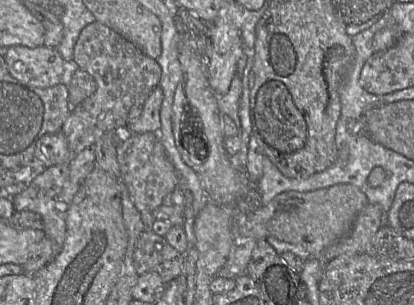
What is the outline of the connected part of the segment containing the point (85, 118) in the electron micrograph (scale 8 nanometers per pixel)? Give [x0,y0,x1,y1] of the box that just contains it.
[62,21,162,162]

